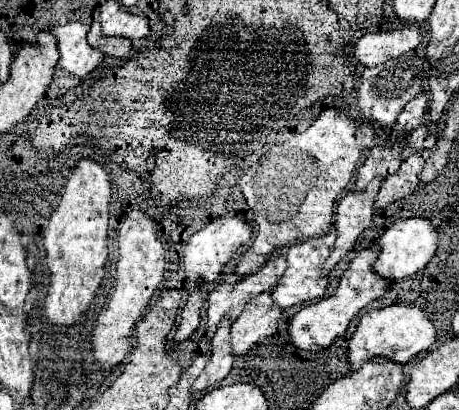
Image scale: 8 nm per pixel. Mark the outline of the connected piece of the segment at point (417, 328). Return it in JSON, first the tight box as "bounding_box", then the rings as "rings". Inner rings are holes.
{"bounding_box":[347,305,435,369],"rings":[[[391,305],[379,311],[365,313],[353,333],[353,339],[349,339],[347,345],[347,361],[353,369],[361,367],[365,361],[373,357],[383,357],[389,361],[395,361],[399,365],[407,363],[411,357],[429,351],[435,343],[435,327],[425,317],[425,313],[419,307],[403,307],[403,305]]]}

